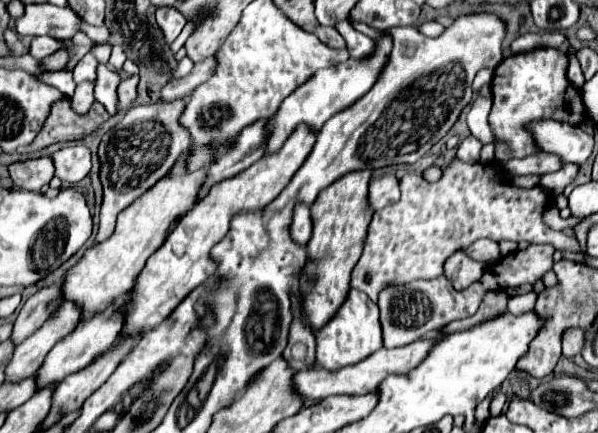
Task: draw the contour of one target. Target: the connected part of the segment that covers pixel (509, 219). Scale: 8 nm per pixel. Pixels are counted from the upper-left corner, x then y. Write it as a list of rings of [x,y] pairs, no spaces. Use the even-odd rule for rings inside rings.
[[[454,159],[436,183],[428,183],[420,175],[404,175],[400,179],[400,201],[374,213],[372,223],[368,225],[362,257],[352,271],[352,287],[364,291],[378,303],[378,295],[386,287],[440,277],[444,273],[444,261],[450,255],[482,237],[516,243],[550,243],[560,251],[580,251],[576,237],[552,231],[542,223],[542,211],[550,203],[550,195],[538,185],[520,189],[512,183],[500,183],[500,171],[502,167],[494,167],[492,163],[470,165]],[[492,177],[498,177],[496,185],[490,183]]]

